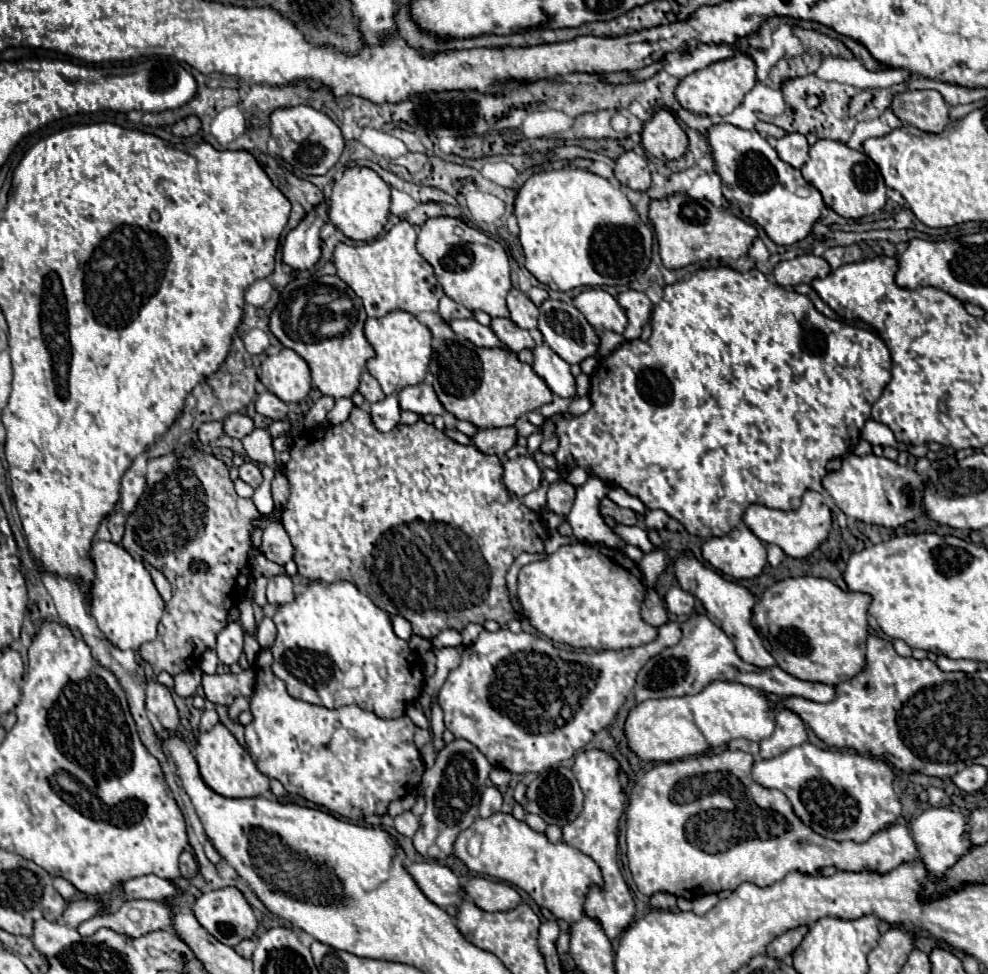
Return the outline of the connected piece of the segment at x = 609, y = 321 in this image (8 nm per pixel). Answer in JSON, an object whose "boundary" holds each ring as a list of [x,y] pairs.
{"boundary":[[[588,288],[580,292],[572,304],[586,316],[594,330],[612,330],[622,334],[626,328],[626,314],[618,306],[616,298],[600,288]]]}

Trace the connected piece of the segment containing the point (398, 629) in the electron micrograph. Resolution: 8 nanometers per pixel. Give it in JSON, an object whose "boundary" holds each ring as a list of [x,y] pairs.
{"boundary":[[[392,616],[392,624],[394,624],[394,632],[396,632],[398,638],[408,640],[408,638],[412,636],[412,626],[410,626],[410,622],[408,622],[406,618],[402,618],[402,616]]]}

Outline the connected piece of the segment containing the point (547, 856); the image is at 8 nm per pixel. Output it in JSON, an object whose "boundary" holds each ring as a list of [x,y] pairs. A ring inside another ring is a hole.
{"boundary":[[[504,812],[490,818],[476,818],[474,826],[458,836],[454,854],[474,872],[506,880],[526,890],[538,906],[548,908],[558,920],[568,924],[584,918],[584,900],[590,886],[604,886],[602,872],[590,856],[578,852],[578,848],[566,844],[564,840],[552,844],[546,834],[534,832],[526,822],[520,822],[512,814]],[[474,838],[480,838],[478,856],[472,856],[468,850],[470,840]]]}

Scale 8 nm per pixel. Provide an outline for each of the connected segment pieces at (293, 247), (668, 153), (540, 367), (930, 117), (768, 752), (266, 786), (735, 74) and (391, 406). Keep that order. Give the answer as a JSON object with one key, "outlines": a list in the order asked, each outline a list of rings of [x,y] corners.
{"outlines":[[[[320,202],[314,206],[302,222],[288,232],[282,256],[284,262],[290,264],[294,270],[308,270],[320,260],[320,230],[328,222],[328,204]]],[[[658,110],[642,130],[642,146],[658,160],[678,160],[688,150],[688,136],[670,110]]],[[[538,344],[532,348],[532,368],[534,372],[544,378],[544,382],[550,386],[550,390],[562,398],[574,396],[576,386],[574,386],[574,376],[570,372],[570,366],[546,344]]],[[[908,90],[892,100],[892,110],[902,122],[910,122],[924,132],[942,132],[948,118],[948,104],[936,90]]],[[[780,710],[774,714],[774,722],[776,722],[776,730],[772,732],[772,736],[768,736],[760,742],[760,756],[762,758],[780,756],[786,750],[800,746],[808,740],[806,724],[794,712]]],[[[216,724],[210,732],[200,734],[194,758],[200,768],[200,776],[208,788],[216,794],[226,798],[254,798],[254,796],[268,796],[270,794],[270,778],[264,776],[256,764],[252,762],[250,754],[238,744],[238,740],[228,732],[226,726]]],[[[734,54],[728,60],[714,62],[702,70],[696,70],[696,72],[688,74],[686,78],[682,78],[676,88],[676,98],[684,110],[690,110],[694,114],[726,116],[742,104],[746,92],[750,92],[750,88],[754,88],[754,84],[756,84],[754,60],[748,54]]],[[[386,396],[384,400],[370,406],[370,416],[380,432],[392,430],[400,422],[400,406],[396,396]]]]}

